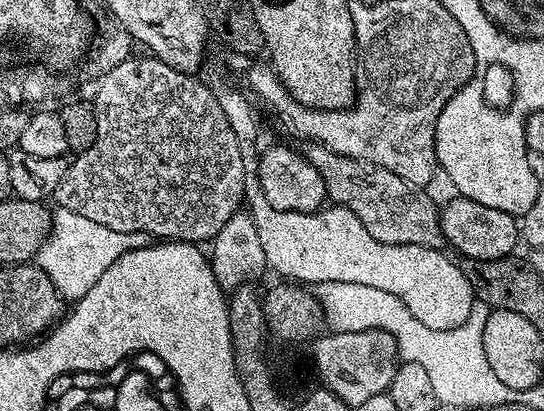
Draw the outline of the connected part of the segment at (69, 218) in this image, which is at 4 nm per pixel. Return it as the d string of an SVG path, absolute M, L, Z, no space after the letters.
M56 208L51 218L51 233L39 248L37 264L39 270L53 283L57 292L65 299L78 299L109 266L131 249L142 249L145 237L142 233L122 234L111 231L108 226L93 223L75 211Z

